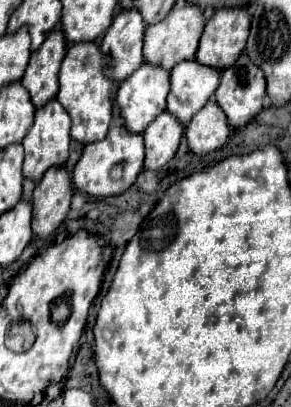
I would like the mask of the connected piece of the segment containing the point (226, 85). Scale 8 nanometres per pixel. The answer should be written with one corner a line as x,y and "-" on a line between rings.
245,52
233,66
221,70
221,84
215,90
215,100
233,128
241,128
253,120
263,108
263,98
265,76

